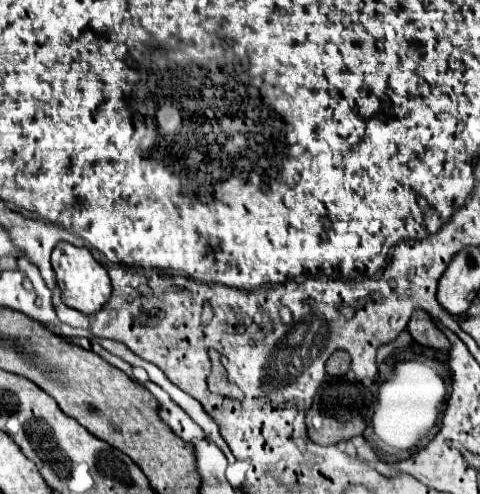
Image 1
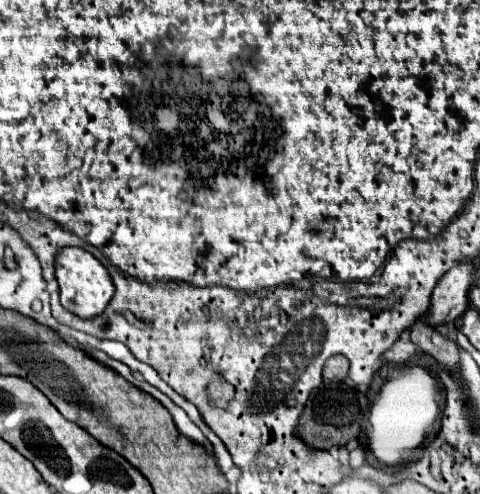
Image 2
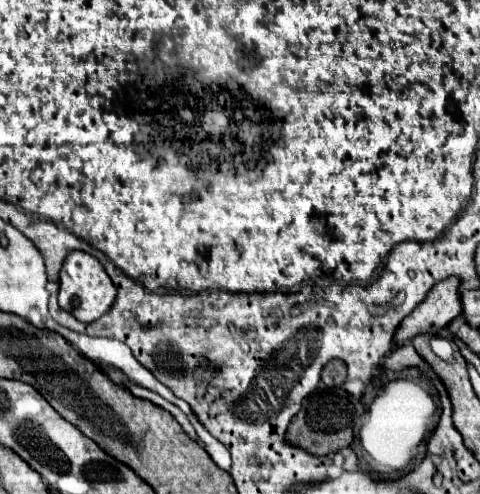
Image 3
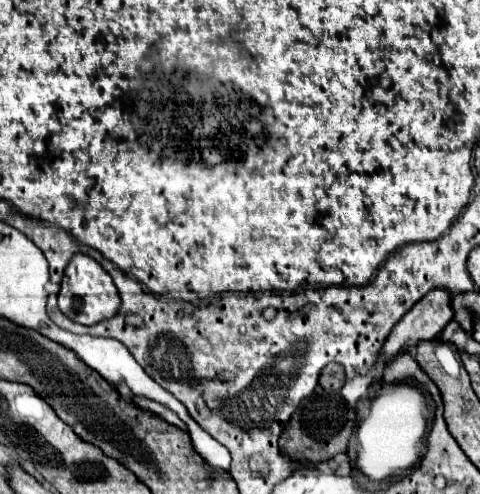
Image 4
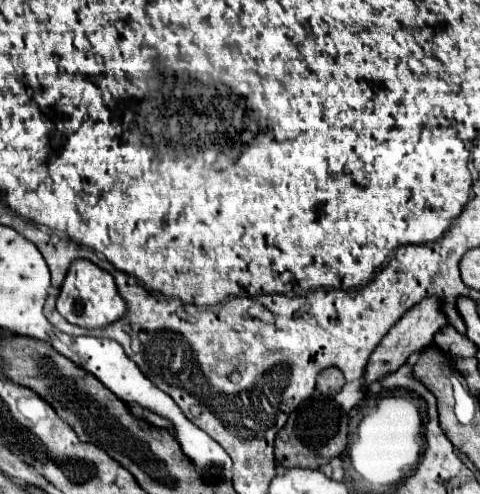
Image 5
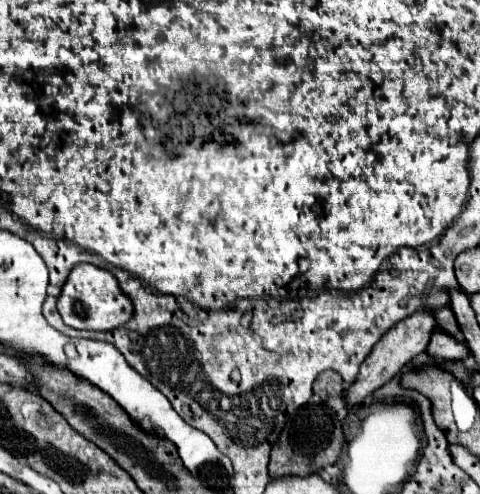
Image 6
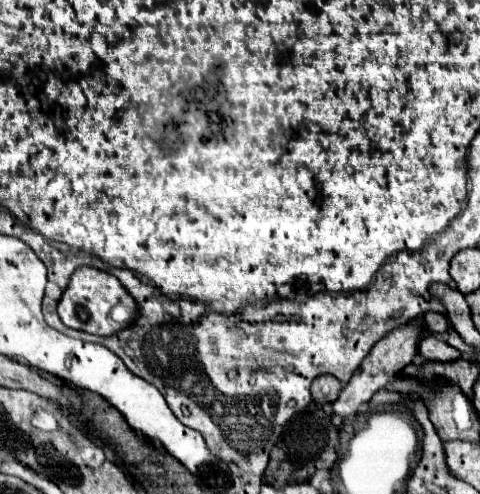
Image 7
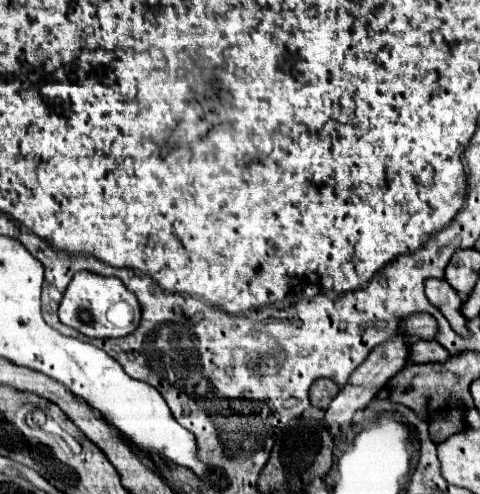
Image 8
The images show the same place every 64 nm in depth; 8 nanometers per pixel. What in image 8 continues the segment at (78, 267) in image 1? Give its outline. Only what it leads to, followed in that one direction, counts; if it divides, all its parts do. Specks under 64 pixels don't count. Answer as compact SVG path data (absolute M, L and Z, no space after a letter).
M78 272L72 282L68 284L64 298L60 302L60 310L58 316L66 326L76 328L78 332L82 332L84 336L90 338L120 338L126 336L130 332L136 330L136 326L128 326L128 328L114 328L114 324L110 324L106 320L106 310L118 302L118 300L126 300L132 308L134 308L134 316L136 316L136 326L140 320L140 304L136 300L136 296L122 284L122 280L114 278L114 276L98 276L92 272Z

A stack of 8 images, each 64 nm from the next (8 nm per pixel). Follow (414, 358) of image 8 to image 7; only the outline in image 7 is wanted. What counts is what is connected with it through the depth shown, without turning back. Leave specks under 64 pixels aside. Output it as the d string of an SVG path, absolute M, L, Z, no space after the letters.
M424 336L418 344L418 354L424 356L429 361L449 362L461 357L461 353L448 346L444 340L436 338L436 336Z

